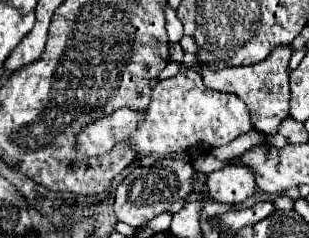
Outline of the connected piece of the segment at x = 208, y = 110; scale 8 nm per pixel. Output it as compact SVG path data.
M182 67L178 75L154 85L150 105L142 115L138 115L138 111L118 109L106 119L90 123L78 137L78 151L82 155L100 155L110 151L116 143L128 139L136 153L156 153L166 157L198 145L220 147L250 129L252 123L242 99L232 93L220 93L206 87L196 69Z

